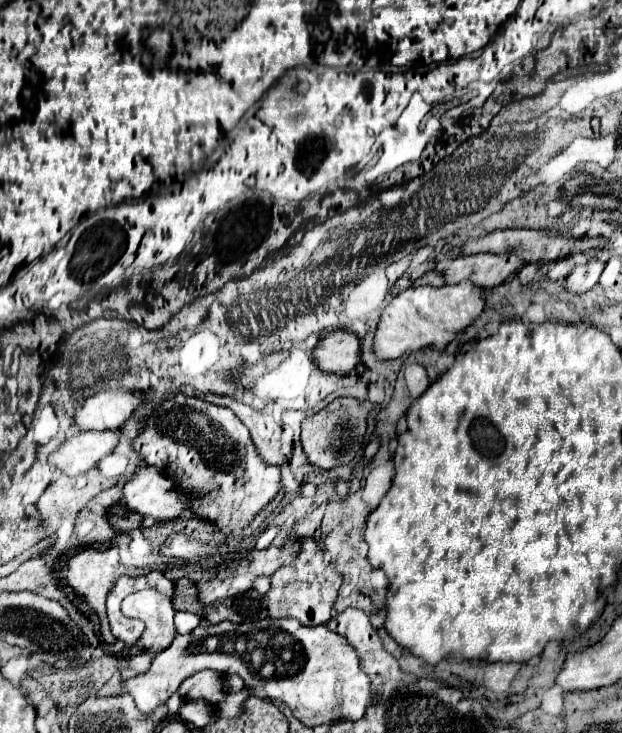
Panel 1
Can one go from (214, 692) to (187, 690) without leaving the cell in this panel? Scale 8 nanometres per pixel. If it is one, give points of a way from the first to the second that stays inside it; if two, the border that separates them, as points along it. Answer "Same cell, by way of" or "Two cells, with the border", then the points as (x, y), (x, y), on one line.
Same cell, by way of (198, 682)

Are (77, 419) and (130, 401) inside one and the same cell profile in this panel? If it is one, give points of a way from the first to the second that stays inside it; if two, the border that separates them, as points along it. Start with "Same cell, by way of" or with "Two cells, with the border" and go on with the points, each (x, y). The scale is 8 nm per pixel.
Same cell, by way of (104, 411)

